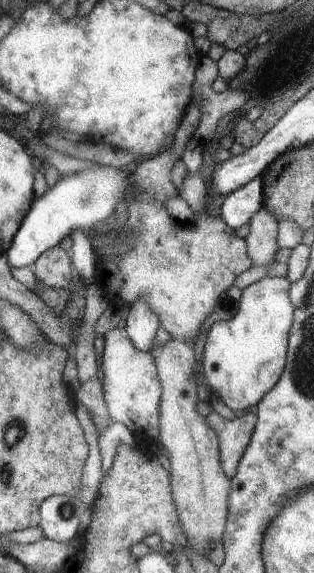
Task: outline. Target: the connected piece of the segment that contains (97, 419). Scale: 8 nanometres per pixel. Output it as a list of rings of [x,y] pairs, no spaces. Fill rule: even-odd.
[[[90,379],[81,383],[75,396],[88,409],[99,435],[106,426],[114,423],[103,397],[103,384],[99,379]]]

